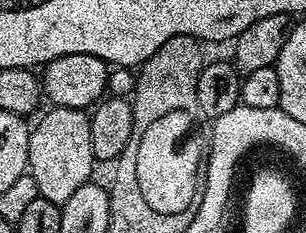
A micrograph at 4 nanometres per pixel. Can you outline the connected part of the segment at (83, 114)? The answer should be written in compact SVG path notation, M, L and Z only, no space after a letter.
M51 106L48 114L36 126L30 127L29 160L27 168L37 180L39 197L50 202L63 203L87 182L92 181L91 174L97 169L93 156L93 144L89 140L91 116L87 110Z

